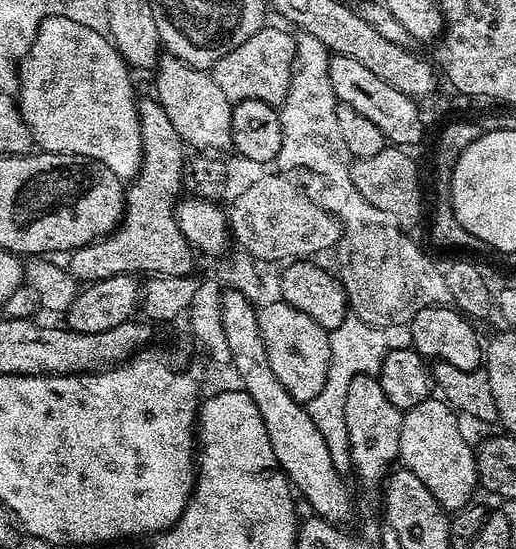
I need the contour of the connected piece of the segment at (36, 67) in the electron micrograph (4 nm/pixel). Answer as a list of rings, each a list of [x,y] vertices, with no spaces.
[[[43,19],[19,66],[19,104],[34,146],[42,153],[88,157],[115,171],[122,181],[132,182],[141,169],[141,117],[137,114],[139,97],[133,94],[132,75],[130,66],[106,34],[91,31],[91,27],[75,23],[75,19]]]

